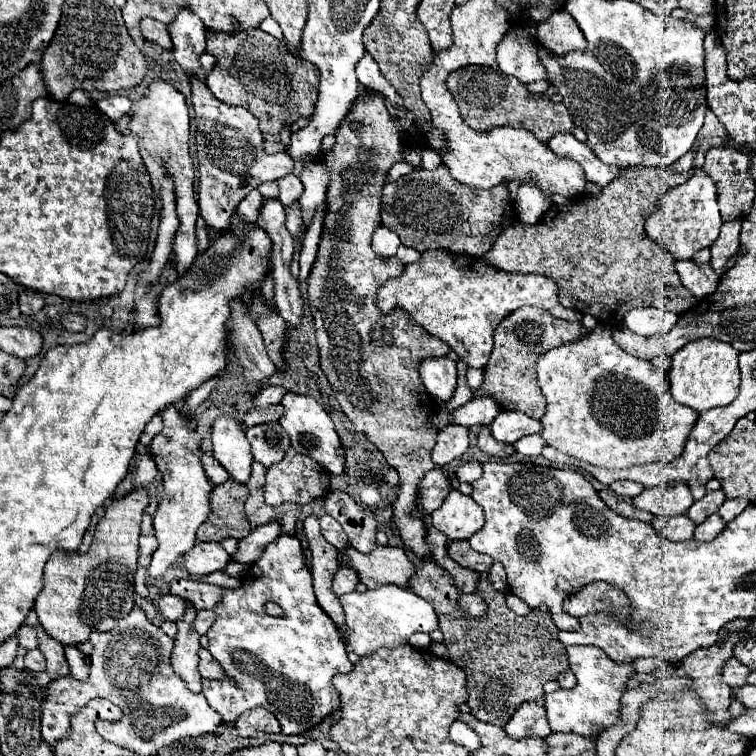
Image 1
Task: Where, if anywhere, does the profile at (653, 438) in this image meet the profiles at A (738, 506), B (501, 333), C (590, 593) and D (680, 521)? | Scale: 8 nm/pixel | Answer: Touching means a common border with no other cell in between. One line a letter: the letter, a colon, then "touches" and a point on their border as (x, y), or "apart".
A: apart
B: touches (536, 368)
C: apart
D: apart

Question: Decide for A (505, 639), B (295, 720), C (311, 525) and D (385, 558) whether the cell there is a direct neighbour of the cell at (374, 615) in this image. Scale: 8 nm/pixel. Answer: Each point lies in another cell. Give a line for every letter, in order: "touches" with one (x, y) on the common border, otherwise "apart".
A: touches (427, 602)
B: touches (343, 643)
C: touches (342, 614)
D: touches (388, 583)

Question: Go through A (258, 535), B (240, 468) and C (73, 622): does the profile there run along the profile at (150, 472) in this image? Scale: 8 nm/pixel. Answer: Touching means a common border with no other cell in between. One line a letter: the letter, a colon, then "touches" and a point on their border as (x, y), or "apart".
A: apart
B: apart
C: touches (127, 493)

